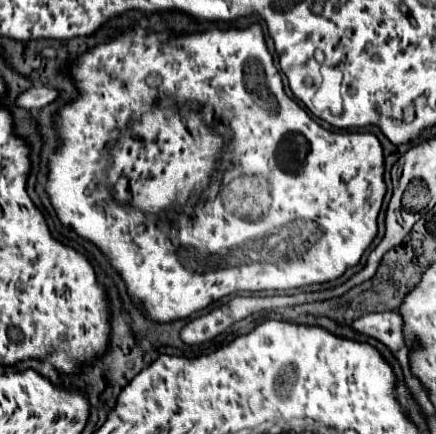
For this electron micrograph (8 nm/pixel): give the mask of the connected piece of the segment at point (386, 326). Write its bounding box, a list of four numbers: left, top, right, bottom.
[352,311,410,375]

